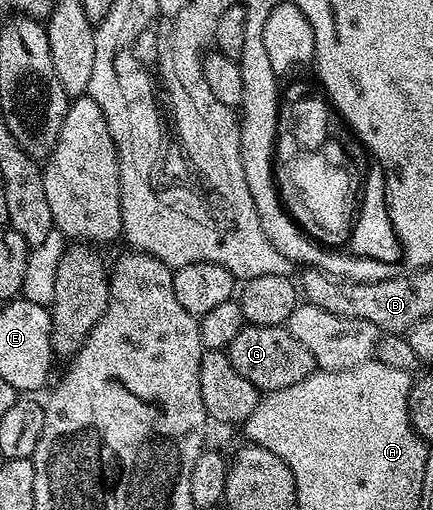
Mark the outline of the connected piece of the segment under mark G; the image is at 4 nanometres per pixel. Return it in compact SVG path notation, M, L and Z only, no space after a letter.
M245 326L225 351L233 370L237 370L241 378L253 382L253 386L263 394L285 390L285 386L293 386L317 370L313 354L309 354L293 334L289 334L286 326Z

